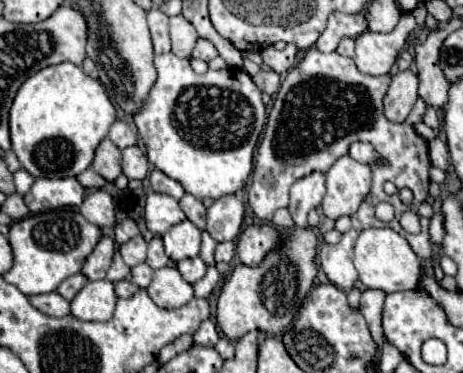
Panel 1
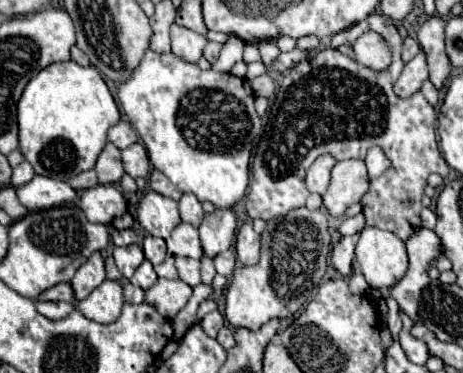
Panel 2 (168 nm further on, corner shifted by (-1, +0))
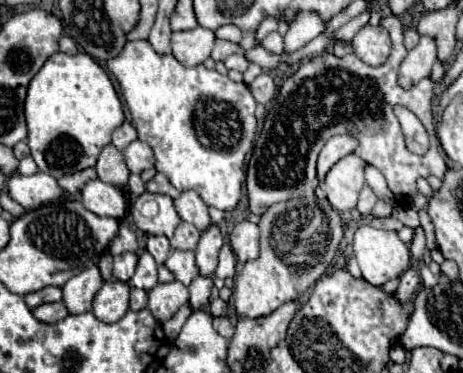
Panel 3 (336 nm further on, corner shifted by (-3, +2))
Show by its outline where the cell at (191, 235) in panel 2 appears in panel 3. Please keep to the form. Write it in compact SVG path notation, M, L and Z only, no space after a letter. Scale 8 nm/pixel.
M181 221L179 227L175 229L173 239L171 239L171 247L173 249L189 249L189 251L193 251L197 247L197 243L199 243L199 237L201 237L201 231L195 225Z

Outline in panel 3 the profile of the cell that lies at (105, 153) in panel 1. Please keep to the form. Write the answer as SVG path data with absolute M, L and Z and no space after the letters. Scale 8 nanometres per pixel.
M107 145L97 159L97 175L101 181L111 183L115 187L125 187L129 181L129 169L125 165L123 153L119 149L115 149L115 145Z

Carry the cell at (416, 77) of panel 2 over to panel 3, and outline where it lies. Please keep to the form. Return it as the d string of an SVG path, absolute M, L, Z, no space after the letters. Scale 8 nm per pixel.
M423 35L419 45L409 51L409 55L405 57L405 61L399 67L399 85L403 89L411 89L423 77L429 77L435 59L437 59L435 39Z

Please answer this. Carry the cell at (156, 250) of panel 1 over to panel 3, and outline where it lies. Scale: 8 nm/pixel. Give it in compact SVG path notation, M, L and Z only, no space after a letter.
M153 235L147 237L147 251L155 257L157 263L163 263L169 257L169 253L171 253L169 239L163 237L163 235L159 235L159 237L153 237Z

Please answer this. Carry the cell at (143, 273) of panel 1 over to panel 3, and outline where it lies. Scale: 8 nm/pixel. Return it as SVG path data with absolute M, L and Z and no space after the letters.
M143 251L135 269L135 275L129 279L131 287L143 289L143 291L151 291L157 285L157 263L151 257L151 253Z

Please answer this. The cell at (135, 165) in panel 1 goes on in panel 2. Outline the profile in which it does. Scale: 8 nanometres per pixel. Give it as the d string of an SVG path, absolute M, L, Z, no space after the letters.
M133 143L131 147L123 149L121 159L123 159L125 173L131 175L133 179L149 175L149 155L143 143Z

